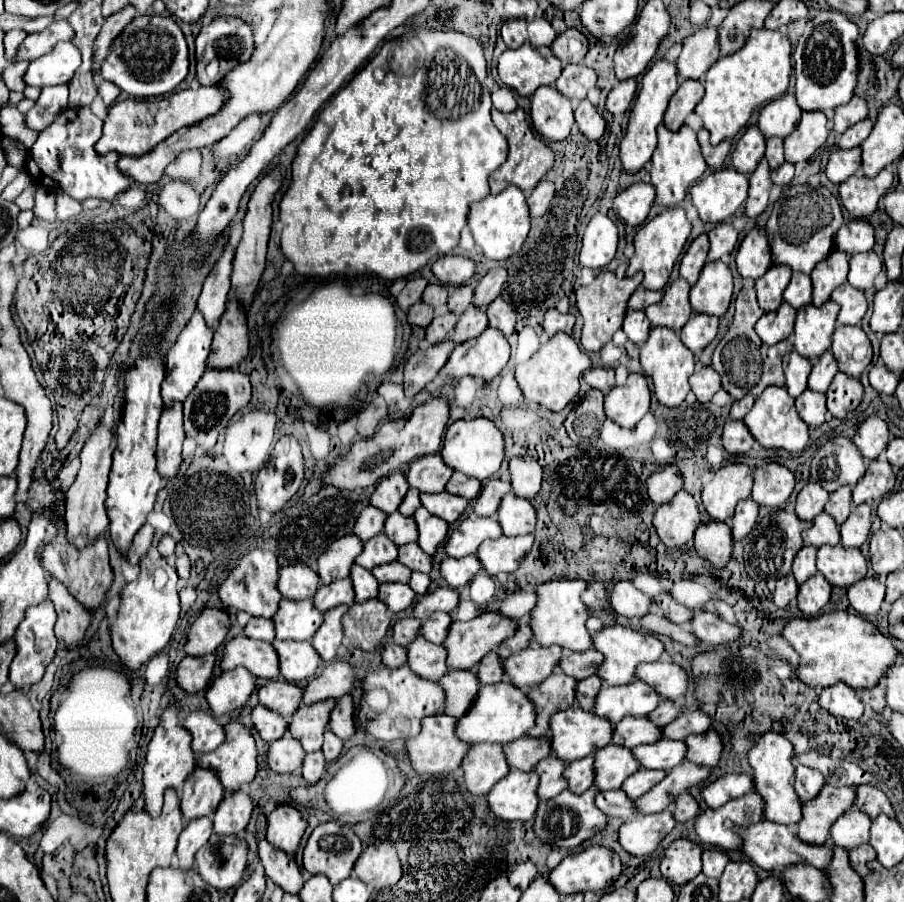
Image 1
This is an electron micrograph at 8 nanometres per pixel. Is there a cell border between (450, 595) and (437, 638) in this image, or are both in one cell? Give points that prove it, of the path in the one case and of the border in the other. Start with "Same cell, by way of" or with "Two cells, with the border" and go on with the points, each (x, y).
Two cells, with the border (422, 622), (429, 620), (429, 617), (436, 612), (445, 612), (453, 615)

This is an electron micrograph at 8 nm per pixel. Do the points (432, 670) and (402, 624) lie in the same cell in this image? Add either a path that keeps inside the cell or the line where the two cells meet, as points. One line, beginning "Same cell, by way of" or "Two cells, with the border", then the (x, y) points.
Two cells, with the border (406, 648), (414, 640), (416, 640), (416, 638), (420, 634)

